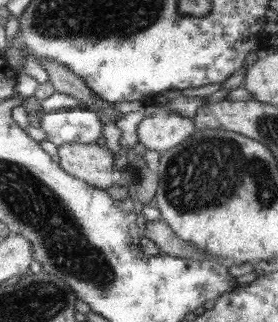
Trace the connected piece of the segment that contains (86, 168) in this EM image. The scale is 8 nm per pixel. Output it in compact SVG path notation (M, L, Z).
M71 143L58 147L56 154L65 171L75 178L84 179L95 187L106 190L114 186L113 152L107 146Z

